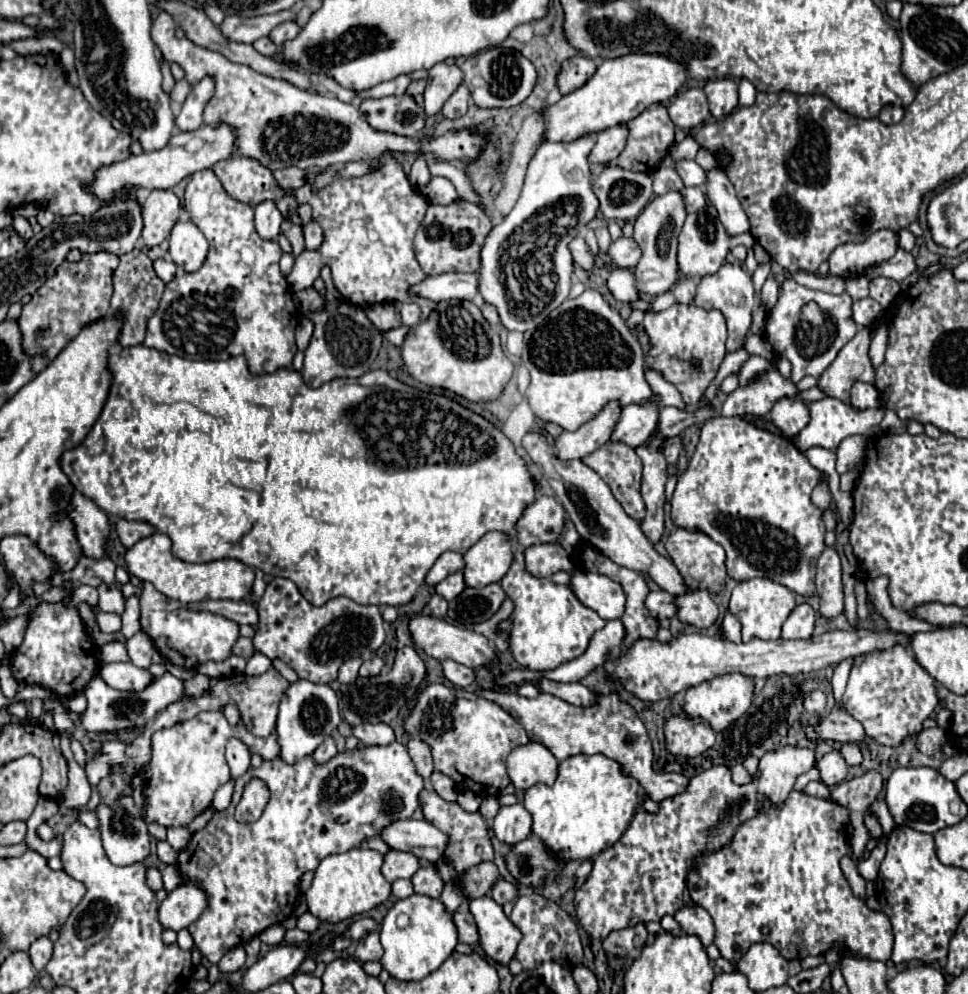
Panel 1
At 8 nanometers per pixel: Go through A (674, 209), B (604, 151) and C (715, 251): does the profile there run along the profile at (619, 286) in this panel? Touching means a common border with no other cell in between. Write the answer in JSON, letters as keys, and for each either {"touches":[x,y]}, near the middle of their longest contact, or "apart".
{"A":{"touches":[635,285]},"B":"apart","C":"apart"}

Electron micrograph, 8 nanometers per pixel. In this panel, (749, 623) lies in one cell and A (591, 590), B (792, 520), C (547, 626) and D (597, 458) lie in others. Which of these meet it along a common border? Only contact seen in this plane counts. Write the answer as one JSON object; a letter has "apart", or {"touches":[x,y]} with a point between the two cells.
{"A":"apart","B":{"touches":[770,580]},"C":"apart","D":"apart"}

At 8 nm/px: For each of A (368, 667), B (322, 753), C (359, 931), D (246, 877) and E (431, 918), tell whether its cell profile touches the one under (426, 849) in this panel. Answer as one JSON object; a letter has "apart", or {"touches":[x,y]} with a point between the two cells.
{"A":"apart","B":"apart","C":"apart","D":{"touches":[393,822]},"E":"apart"}

